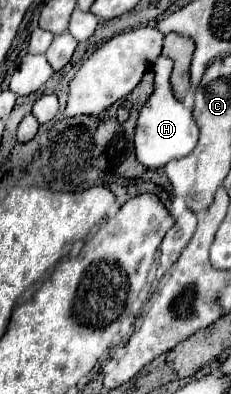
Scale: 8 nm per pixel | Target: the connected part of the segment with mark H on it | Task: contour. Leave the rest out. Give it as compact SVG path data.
M163 56L157 58L157 62L153 66L155 90L149 96L149 100L145 102L145 106L139 110L139 118L137 118L135 152L137 152L137 160L147 168L163 168L171 160L185 158L195 148L197 138L199 138L199 130L193 120L191 110L185 108L179 100L175 100L175 96L171 92L171 84L169 84L171 68L173 68L173 64L169 58L163 58Z

